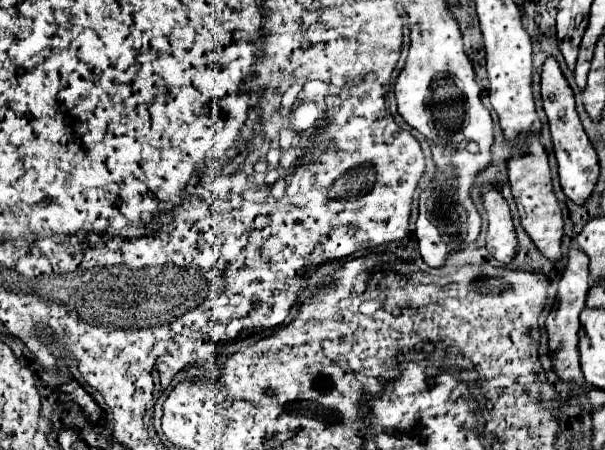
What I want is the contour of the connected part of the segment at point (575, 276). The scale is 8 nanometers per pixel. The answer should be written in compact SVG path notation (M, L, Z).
M571 244L569 248L569 260L565 270L561 272L559 278L559 292L553 308L549 310L547 316L547 332L549 332L549 348L555 352L553 356L553 368L561 380L577 382L579 386L583 384L583 374L579 368L579 350L577 350L577 332L579 332L579 314L585 308L585 298L587 298L587 288L589 288L589 260L587 254L579 250L577 244Z

